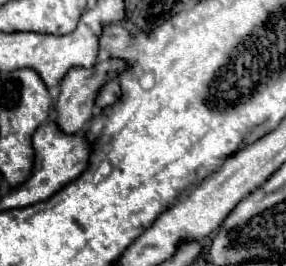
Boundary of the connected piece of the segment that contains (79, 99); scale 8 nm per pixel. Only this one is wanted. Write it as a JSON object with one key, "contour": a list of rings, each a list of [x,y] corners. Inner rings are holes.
{"contour":[[[109,58],[105,62],[97,62],[93,68],[73,68],[67,72],[67,76],[61,82],[61,94],[57,100],[57,126],[61,132],[65,134],[79,134],[83,132],[83,128],[87,126],[87,122],[91,120],[91,110],[95,104],[95,96],[97,90],[107,82],[117,78],[121,72],[125,70],[125,62],[117,60],[117,58]]]}

